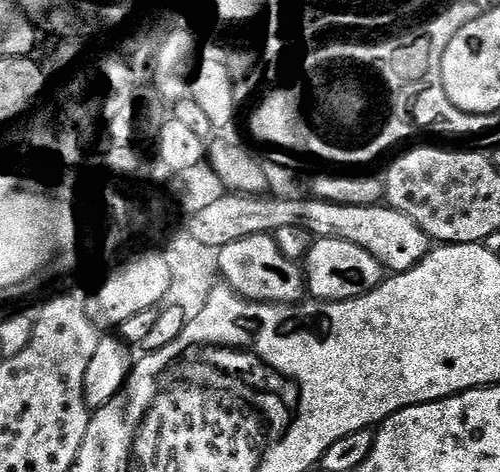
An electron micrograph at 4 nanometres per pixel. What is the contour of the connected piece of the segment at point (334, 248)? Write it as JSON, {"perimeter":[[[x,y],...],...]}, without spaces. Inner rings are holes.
{"perimeter":[[[339,238],[314,239],[304,258],[303,271],[308,295],[314,301],[327,304],[358,300],[368,292],[373,292],[383,282],[381,263],[371,258],[363,246],[355,246],[355,242],[343,242]]]}

